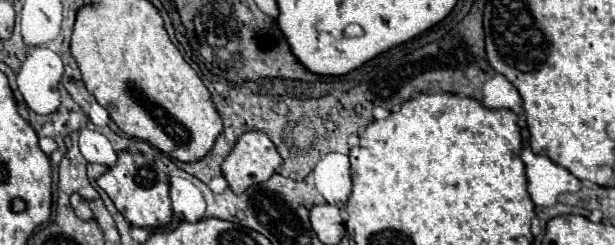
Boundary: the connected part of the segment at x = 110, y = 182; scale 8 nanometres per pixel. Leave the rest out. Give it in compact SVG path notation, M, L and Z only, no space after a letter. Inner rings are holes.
M120 152L118 162L106 170L96 184L110 196L118 212L132 224L144 228L162 228L172 220L172 202L168 196L168 176L156 168L152 158L134 152Z

